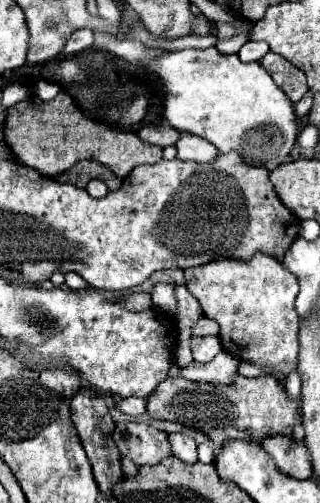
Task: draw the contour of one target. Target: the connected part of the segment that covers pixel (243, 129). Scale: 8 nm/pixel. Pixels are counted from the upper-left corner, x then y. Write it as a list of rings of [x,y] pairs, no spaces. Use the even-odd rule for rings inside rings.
[[[206,48],[170,52],[156,58],[148,70],[164,80],[164,118],[178,132],[206,138],[220,152],[236,150],[246,164],[266,170],[276,170],[288,158],[298,136],[294,104],[260,64],[244,64],[236,54],[220,54],[216,48]],[[246,134],[248,154],[242,154]]]

